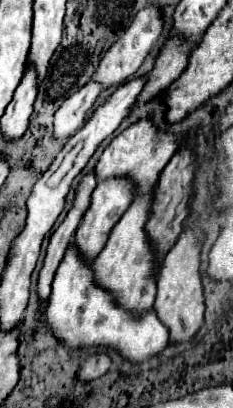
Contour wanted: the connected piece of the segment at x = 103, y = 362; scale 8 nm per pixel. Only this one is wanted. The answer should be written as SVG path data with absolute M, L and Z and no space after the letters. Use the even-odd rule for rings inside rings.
M89 355L77 371L77 383L93 381L93 379L105 375L109 365L111 365L111 359L107 355Z

